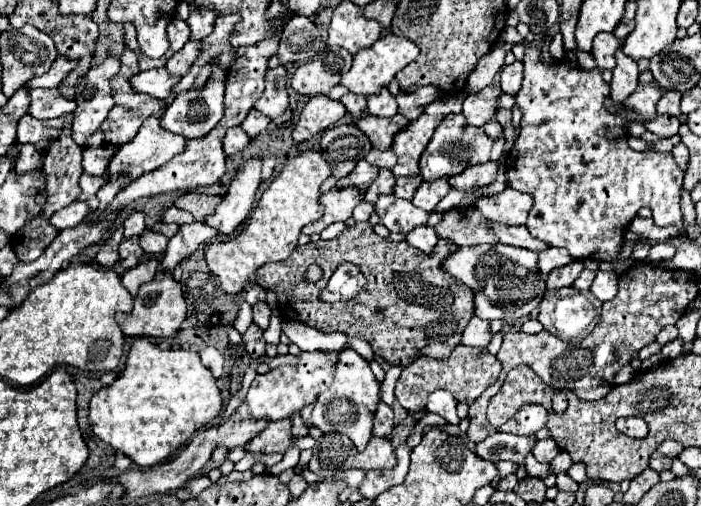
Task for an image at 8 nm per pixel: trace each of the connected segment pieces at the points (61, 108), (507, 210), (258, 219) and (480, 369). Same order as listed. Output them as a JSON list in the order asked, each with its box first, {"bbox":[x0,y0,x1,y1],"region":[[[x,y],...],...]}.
[{"bbox":[29,89,75,119],"region":[[[31,89],[29,97],[29,115],[37,119],[53,119],[65,113],[73,113],[75,109],[75,101],[61,97],[57,89]]]},{"bbox":[471,187,533,225],"region":[[[507,187],[499,195],[479,197],[471,207],[479,209],[479,213],[483,213],[483,217],[487,217],[489,221],[497,221],[505,225],[525,225],[531,205],[533,205],[531,195]]]},{"bbox":[205,151,331,293],"region":[[[303,151],[297,157],[289,159],[281,173],[269,183],[257,207],[251,211],[245,229],[231,237],[229,241],[207,243],[205,245],[205,261],[209,271],[213,271],[221,287],[227,293],[243,291],[245,283],[255,275],[255,271],[271,261],[283,261],[297,247],[297,237],[301,229],[317,221],[323,215],[323,207],[319,205],[319,187],[331,175],[329,163],[323,159],[319,151]]]},{"bbox":[395,345,501,411],"region":[[[457,345],[453,353],[445,359],[433,359],[433,357],[417,357],[413,363],[409,363],[395,385],[395,397],[407,411],[423,411],[429,393],[435,389],[447,389],[455,395],[459,403],[471,405],[491,381],[495,381],[501,373],[501,365],[495,355],[491,355],[487,349],[475,349]]]}]

